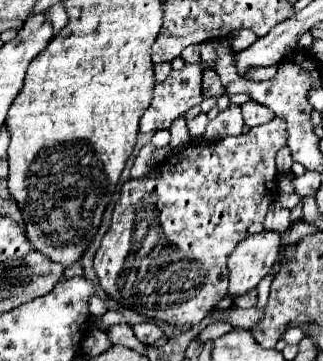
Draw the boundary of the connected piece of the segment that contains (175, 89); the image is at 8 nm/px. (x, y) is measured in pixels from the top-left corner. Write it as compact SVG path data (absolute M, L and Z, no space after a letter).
M185 65L185 69L171 71L171 75L163 83L157 83L153 103L143 113L139 131L141 133L151 133L151 131L159 131L159 129L169 129L169 125L179 115L183 115L183 113L187 113L187 109L199 105L203 101L203 97L201 97L201 77L203 77L203 69L199 65Z

